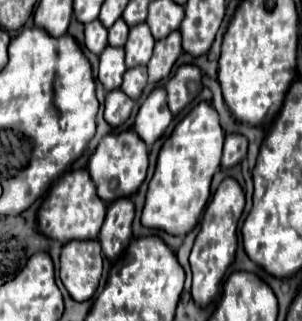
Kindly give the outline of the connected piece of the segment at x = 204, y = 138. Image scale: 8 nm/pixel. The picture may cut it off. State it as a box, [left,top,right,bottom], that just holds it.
[142,101,224,237]

